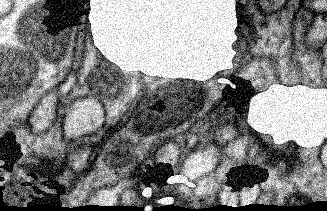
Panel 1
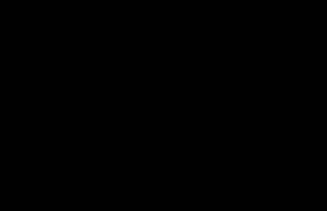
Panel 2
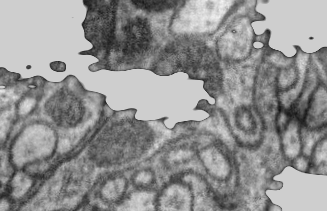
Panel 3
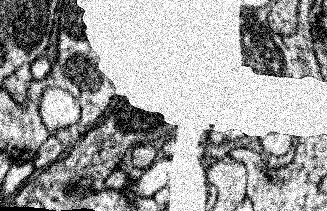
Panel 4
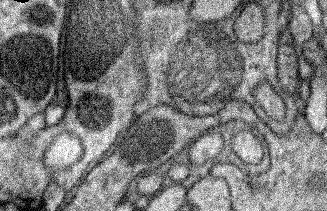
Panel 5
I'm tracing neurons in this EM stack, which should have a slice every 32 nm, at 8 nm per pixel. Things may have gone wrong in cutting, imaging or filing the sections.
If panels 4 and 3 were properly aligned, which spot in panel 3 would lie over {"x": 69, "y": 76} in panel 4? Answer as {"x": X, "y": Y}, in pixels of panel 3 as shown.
{"x": 53, "y": 111}

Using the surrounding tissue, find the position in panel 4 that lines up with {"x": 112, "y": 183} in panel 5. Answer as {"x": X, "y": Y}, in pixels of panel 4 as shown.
{"x": 108, "y": 148}

